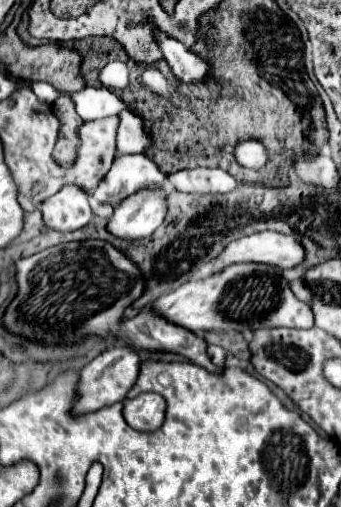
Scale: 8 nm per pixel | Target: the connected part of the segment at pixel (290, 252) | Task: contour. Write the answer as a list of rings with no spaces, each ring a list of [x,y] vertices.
[[[265,230],[231,242],[221,258],[225,264],[263,262],[281,268],[295,268],[305,260],[305,248],[289,234]]]

